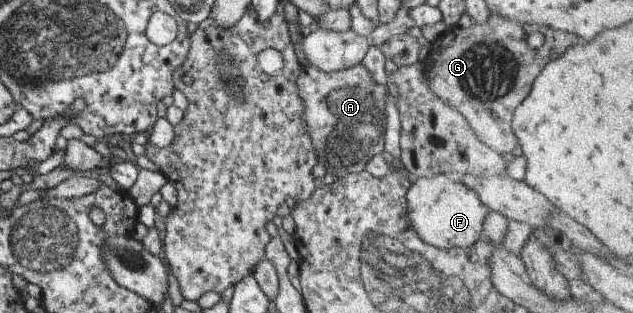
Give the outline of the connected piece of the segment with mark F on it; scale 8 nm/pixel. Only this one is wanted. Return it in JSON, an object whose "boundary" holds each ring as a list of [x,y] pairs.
{"boundary":[[[438,174],[431,175],[429,178],[417,178],[408,187],[405,199],[404,209],[406,209],[406,217],[410,221],[410,227],[414,229],[418,239],[429,246],[441,250],[465,249],[482,237],[482,221],[484,221],[488,209],[480,203],[478,195],[474,191],[470,191],[470,188],[467,188],[457,176]]]}

